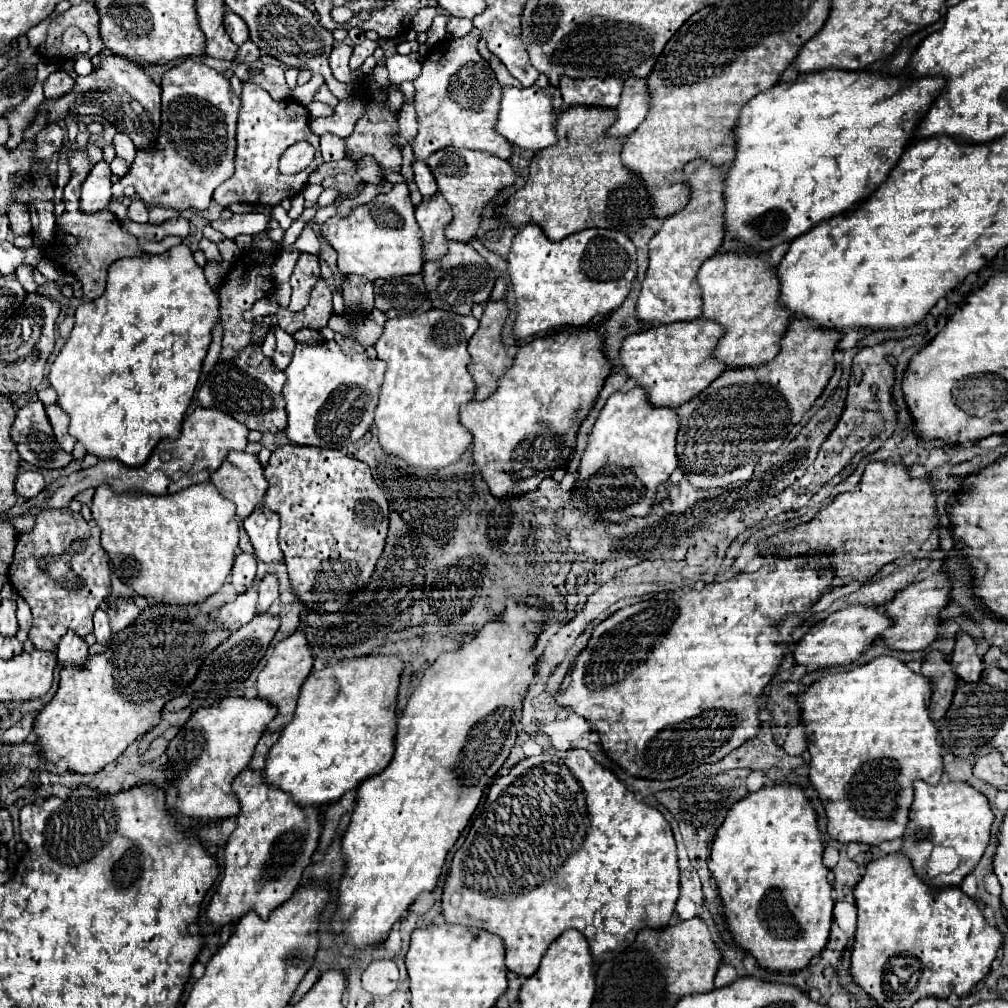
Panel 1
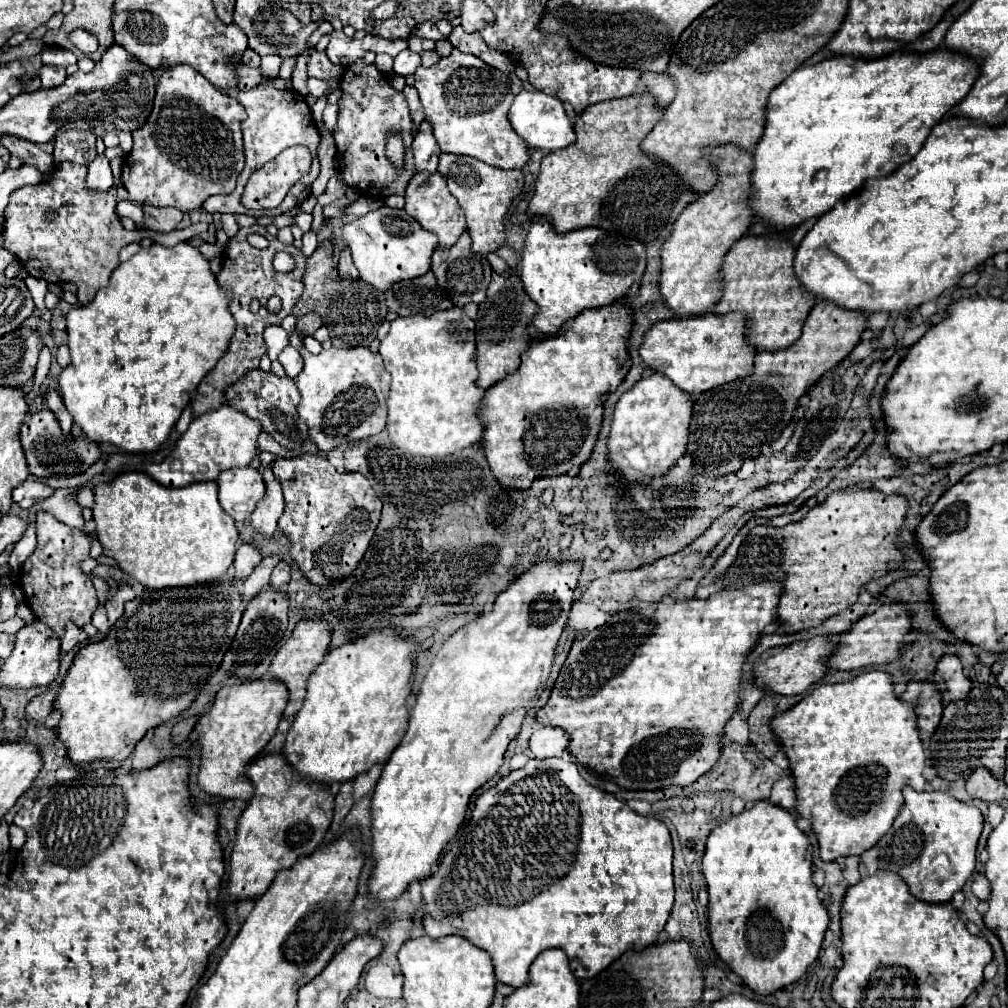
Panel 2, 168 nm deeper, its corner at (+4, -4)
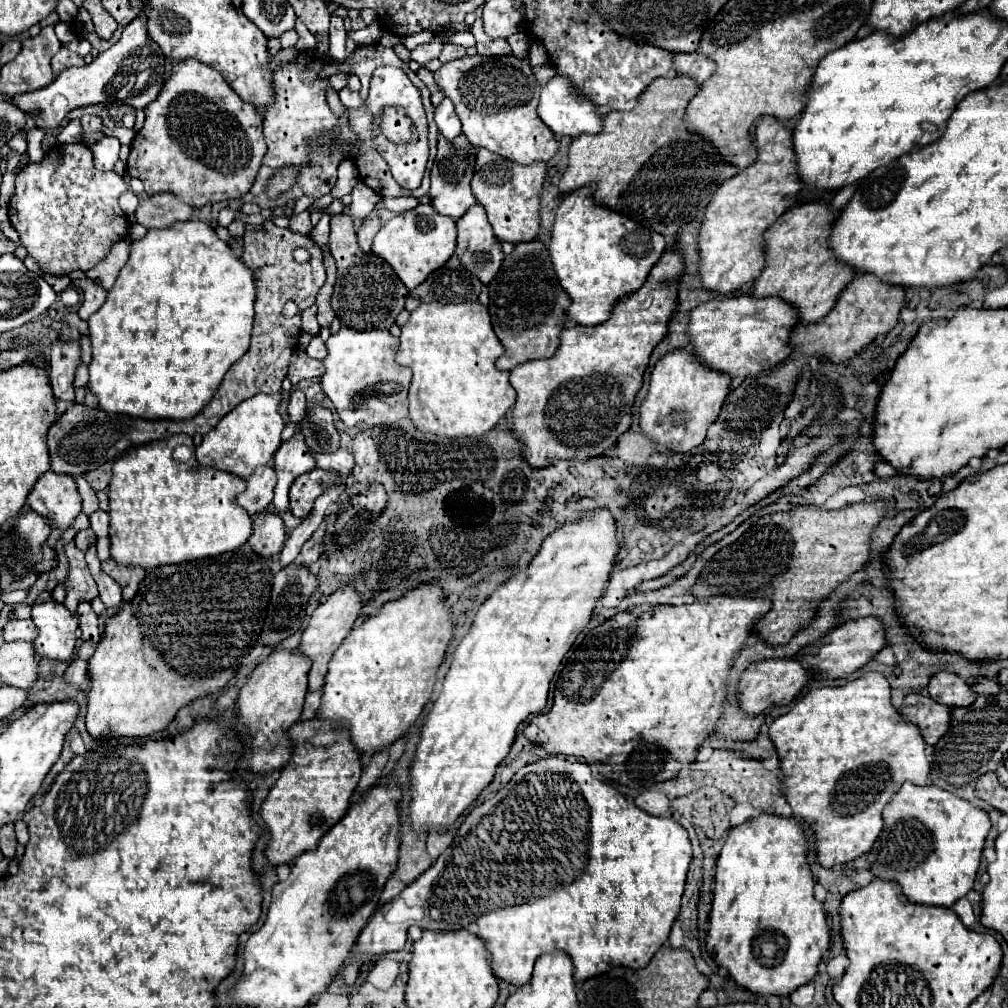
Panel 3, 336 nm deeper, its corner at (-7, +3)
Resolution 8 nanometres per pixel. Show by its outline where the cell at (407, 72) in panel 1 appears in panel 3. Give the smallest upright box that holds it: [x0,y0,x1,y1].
[410,37,442,65]

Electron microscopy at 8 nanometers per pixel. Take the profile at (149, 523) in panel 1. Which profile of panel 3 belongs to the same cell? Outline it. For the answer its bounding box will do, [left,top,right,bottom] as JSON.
[108,435,252,573]

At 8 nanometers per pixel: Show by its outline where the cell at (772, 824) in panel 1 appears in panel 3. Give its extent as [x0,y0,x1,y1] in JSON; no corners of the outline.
[706,813,830,995]

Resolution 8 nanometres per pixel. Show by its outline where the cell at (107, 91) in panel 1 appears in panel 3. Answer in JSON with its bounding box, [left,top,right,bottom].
[10,15,166,133]

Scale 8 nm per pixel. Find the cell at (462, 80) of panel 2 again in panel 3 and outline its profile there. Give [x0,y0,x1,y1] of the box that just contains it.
[434,55,558,163]

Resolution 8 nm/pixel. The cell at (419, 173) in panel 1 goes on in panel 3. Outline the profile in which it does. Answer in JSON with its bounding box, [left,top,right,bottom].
[434,99,460,141]

